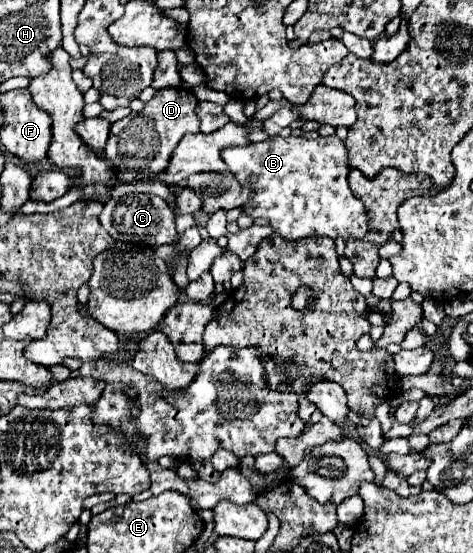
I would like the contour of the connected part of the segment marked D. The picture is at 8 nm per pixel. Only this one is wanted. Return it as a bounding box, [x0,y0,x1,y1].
[105,87,199,183]

